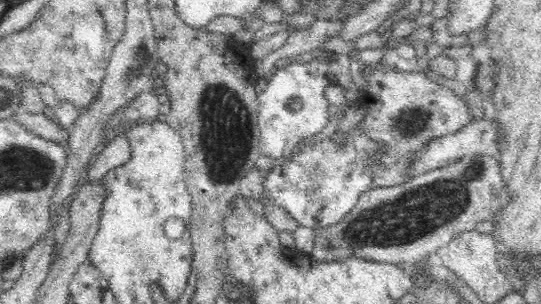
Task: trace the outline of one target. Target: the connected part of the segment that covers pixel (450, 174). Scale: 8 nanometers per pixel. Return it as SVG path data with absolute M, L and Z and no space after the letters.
M466 156L456 163L432 169L424 175L410 178L392 187L375 187L362 193L352 211L342 221L330 227L314 227L314 247L310 254L316 261L334 261L356 256L372 262L398 264L420 262L434 257L440 249L452 241L456 233L474 229L480 221L492 220L510 201L509 191L501 174L499 156Z

